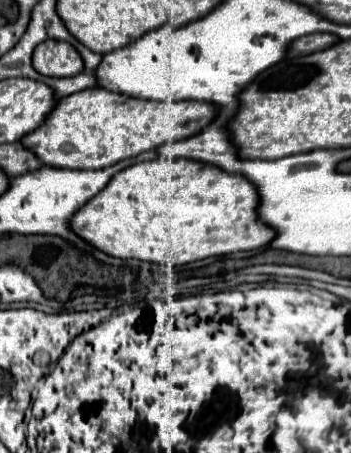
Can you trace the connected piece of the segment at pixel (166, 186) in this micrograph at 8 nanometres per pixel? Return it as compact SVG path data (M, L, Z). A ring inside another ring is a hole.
M153 159L131 165L119 171L105 185L103 193L97 193L87 205L83 205L69 221L71 231L87 241L91 247L117 257L117 259L139 259L159 265L185 265L207 257L231 255L237 251L251 251L265 247L273 237L273 229L257 221L259 195L253 183L241 175L231 175L215 165L203 165L187 159Z

